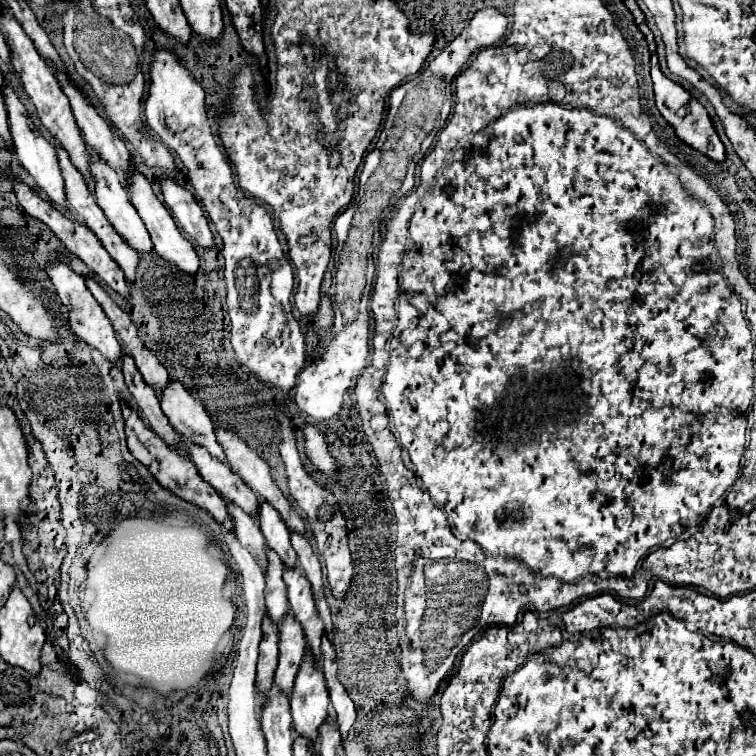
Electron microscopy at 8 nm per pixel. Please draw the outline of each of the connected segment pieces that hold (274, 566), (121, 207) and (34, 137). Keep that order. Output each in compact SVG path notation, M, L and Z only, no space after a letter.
M266 549L266 557L268 557L268 569L266 569L266 609L268 615L280 625L284 615L288 613L288 597L286 597L286 589L284 589L284 581L282 581L282 573L284 573L284 565L278 557L276 551Z
M90 151L90 173L94 179L94 195L102 211L106 213L108 221L114 225L114 229L140 253L152 251L150 235L138 215L138 211L132 207L128 193L120 181L120 175L114 169L108 169L96 153Z
M4 81L4 103L6 103L6 111L8 111L8 125L10 125L10 135L14 141L14 149L16 155L20 159L20 163L30 171L30 175L34 177L34 181L38 183L38 187L50 197L50 201L54 205L62 205L66 207L66 197L64 197L64 179L60 173L60 165L58 165L58 157L56 157L56 149L50 141L44 139L44 135L36 129L34 121L30 119L28 109L24 107L24 103L18 99L16 91L12 89L12 85L8 85L8 81Z

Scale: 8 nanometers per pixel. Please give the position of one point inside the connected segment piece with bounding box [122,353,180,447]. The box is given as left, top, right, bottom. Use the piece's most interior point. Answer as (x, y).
(145, 396)

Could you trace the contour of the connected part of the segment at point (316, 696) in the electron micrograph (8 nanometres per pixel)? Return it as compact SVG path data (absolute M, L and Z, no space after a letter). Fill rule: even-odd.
M306 649L304 661L300 663L294 689L290 693L290 707L294 729L298 735L308 737L312 743L318 739L318 727L328 715L328 687L322 669L312 665L312 655Z

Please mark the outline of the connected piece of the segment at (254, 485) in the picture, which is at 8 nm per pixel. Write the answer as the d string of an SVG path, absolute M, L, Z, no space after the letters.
M216 427L216 439L220 441L222 449L224 449L224 455L226 455L226 463L232 467L234 473L238 473L242 477L242 481L256 493L256 497L260 499L266 499L284 519L284 523L288 525L288 529L294 529L298 533L304 533L304 521L302 517L292 509L290 501L284 497L284 493L278 489L278 485L272 481L272 475L270 475L270 467L268 463L252 449L246 445L246 441L242 437L238 437L236 433L230 433L230 429L224 429L224 427Z

